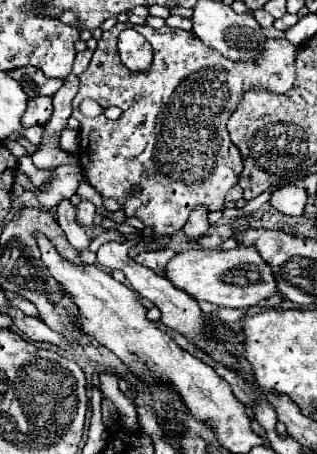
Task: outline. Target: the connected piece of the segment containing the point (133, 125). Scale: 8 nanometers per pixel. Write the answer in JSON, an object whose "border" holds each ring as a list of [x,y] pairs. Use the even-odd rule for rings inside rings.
{"border":[[[117,22],[111,30],[103,32],[89,68],[79,76],[81,86],[73,100],[73,116],[81,122],[79,160],[83,172],[91,186],[103,196],[105,208],[123,208],[127,216],[135,216],[145,226],[153,228],[155,236],[171,236],[179,232],[197,206],[205,206],[207,212],[223,210],[225,196],[237,184],[243,170],[241,154],[229,140],[227,120],[235,112],[247,90],[263,88],[273,94],[289,92],[295,82],[295,54],[297,46],[293,46],[289,40],[267,40],[267,56],[261,56],[257,62],[233,62],[201,44],[201,40],[193,32],[169,26],[155,30],[151,26]],[[125,28],[135,28],[151,42],[155,58],[149,70],[133,74],[121,64],[121,58],[117,54],[117,36]],[[85,98],[95,100],[101,108],[119,106],[123,114],[119,120],[107,120],[103,114],[87,118],[77,106]]]}

